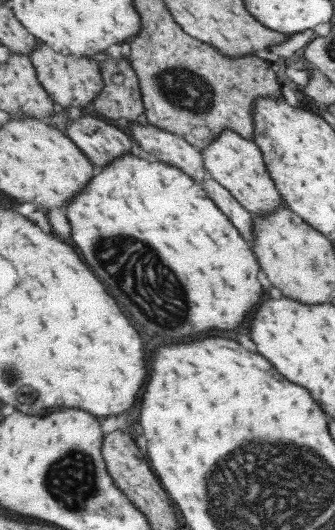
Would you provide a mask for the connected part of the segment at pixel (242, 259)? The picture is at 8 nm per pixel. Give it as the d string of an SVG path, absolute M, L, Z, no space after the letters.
M127 153L115 159L106 167L96 170L92 183L90 183L90 189L86 189L86 193L82 193L82 197L78 197L78 201L70 203L68 219L70 219L70 225L72 225L76 245L80 247L82 255L86 257L86 261L90 263L94 273L98 273L98 277L102 277L102 281L106 281L106 285L110 287L114 297L118 297L118 301L122 301L126 311L138 323L142 323L146 331L158 333L156 337L162 337L162 339L174 343L174 341L190 339L192 335L198 337L198 335L204 335L204 333L210 333L210 331L234 331L242 325L246 315L260 301L262 287L256 279L256 275L258 275L256 259L254 259L245 238L240 239L241 234L233 225L233 222L229 218L226 219L225 214L220 213L220 211L217 204L209 197L209 191L204 185L184 173L179 167L174 167L164 160L157 159L156 162L150 162Z

